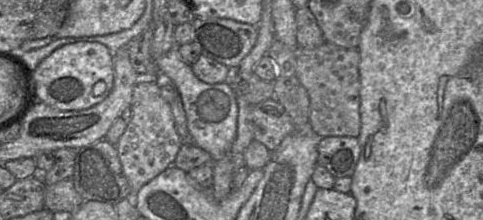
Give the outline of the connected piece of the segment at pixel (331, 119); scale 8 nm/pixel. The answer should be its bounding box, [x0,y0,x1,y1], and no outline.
[295,42,359,138]

